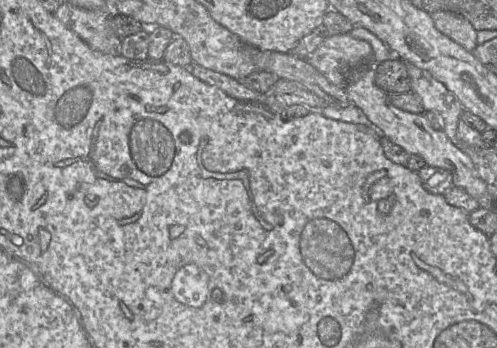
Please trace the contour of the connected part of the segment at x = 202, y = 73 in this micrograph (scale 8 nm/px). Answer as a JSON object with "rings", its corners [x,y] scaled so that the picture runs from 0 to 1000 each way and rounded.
{"rings":[[[386,181],[378,195],[384,210],[404,233],[445,256],[463,279],[491,293],[529,293],[531,270],[499,253],[481,230],[459,216],[410,195]]]}

